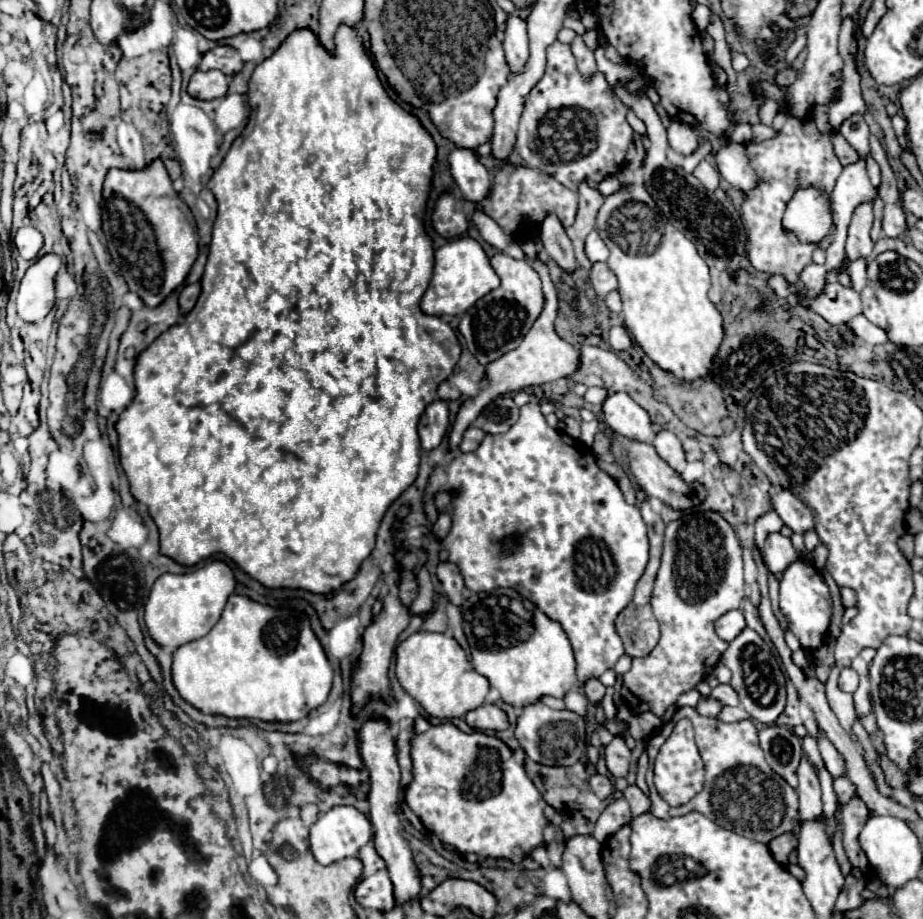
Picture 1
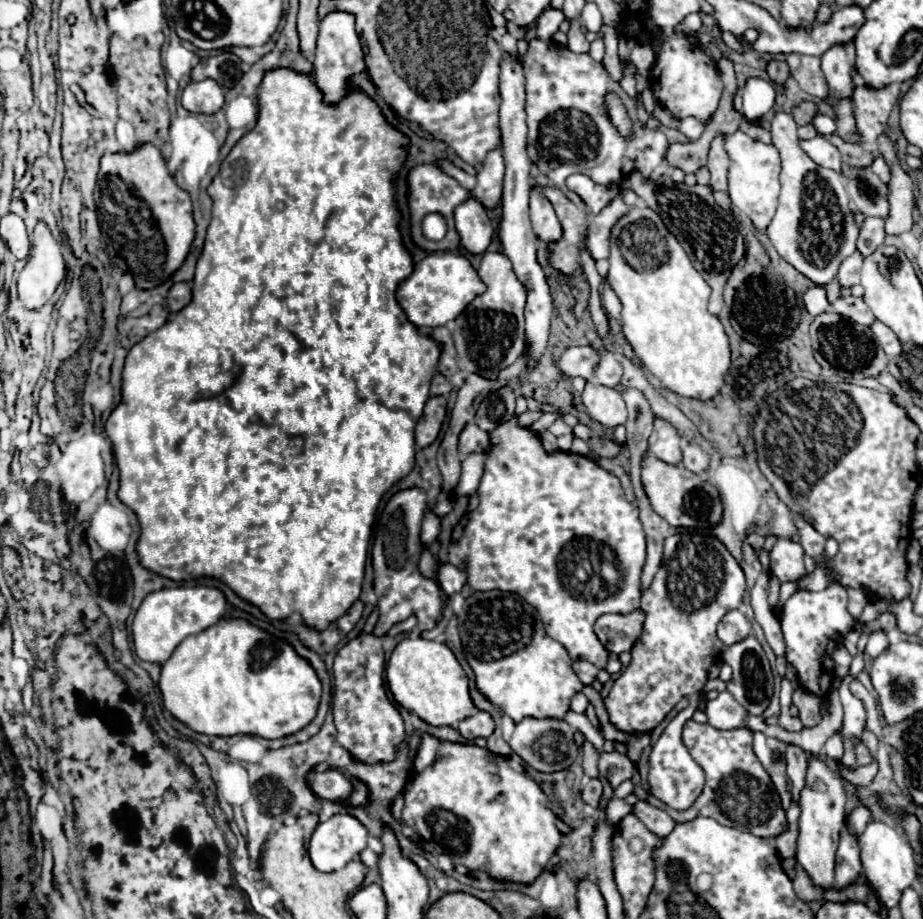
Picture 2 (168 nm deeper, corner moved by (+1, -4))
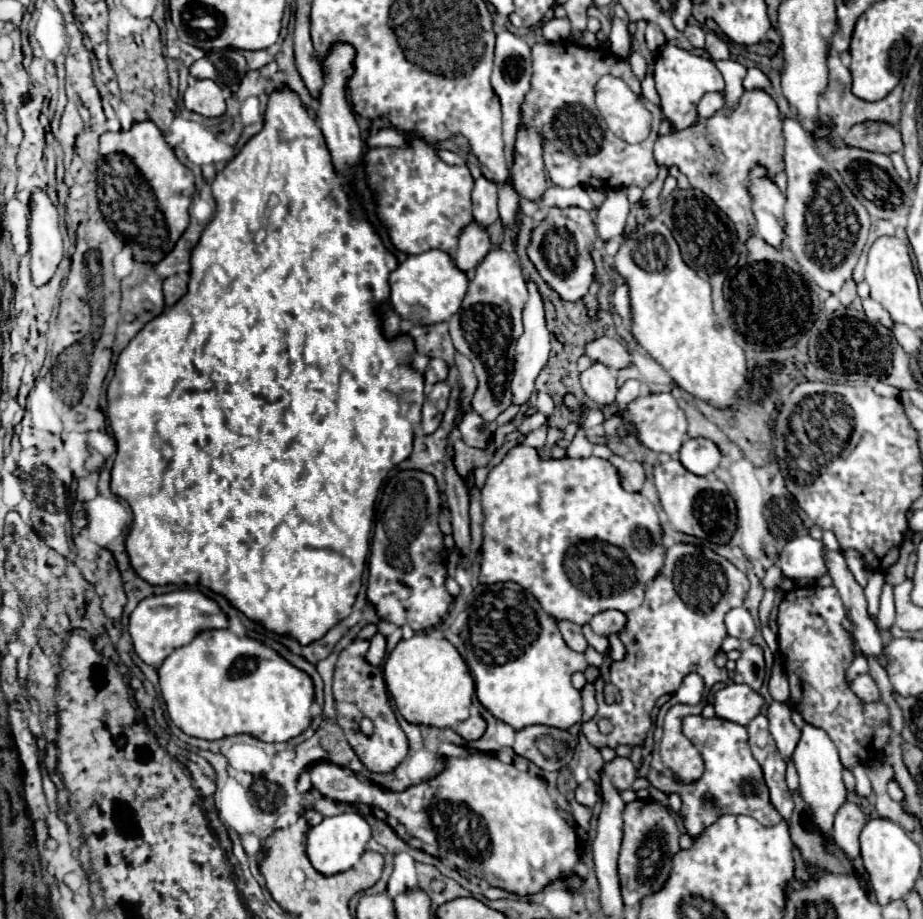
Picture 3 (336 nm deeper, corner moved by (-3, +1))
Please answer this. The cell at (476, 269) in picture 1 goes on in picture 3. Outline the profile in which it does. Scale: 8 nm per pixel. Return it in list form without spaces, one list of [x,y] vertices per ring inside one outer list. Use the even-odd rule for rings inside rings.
[[[427,251],[421,255],[411,255],[399,263],[399,267],[389,277],[391,285],[391,307],[401,319],[409,319],[417,325],[431,325],[447,321],[459,311],[467,289],[467,273],[457,269],[453,257],[445,251]]]

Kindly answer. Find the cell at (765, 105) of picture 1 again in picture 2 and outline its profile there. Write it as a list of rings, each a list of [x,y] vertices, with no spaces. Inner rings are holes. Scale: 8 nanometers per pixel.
[[[777,112],[771,120],[773,146],[781,156],[781,194],[777,212],[767,228],[767,234],[783,260],[797,272],[807,276],[817,286],[827,286],[835,280],[841,262],[855,252],[859,226],[849,204],[849,194],[843,186],[843,176],[831,168],[817,166],[799,146],[797,124],[785,114]]]

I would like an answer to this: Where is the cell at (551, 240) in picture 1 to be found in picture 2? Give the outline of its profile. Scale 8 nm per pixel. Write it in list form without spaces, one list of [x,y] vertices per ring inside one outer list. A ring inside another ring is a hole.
[[[539,184],[531,186],[531,200],[529,200],[529,216],[535,234],[545,240],[553,242],[561,238],[561,224],[553,212],[553,206],[549,200],[543,196],[543,190]]]

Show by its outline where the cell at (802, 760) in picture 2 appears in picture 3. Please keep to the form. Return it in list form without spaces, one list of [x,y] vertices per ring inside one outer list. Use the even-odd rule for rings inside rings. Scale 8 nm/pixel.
[[[773,701],[769,707],[769,713],[767,713],[767,719],[769,719],[771,735],[777,743],[781,757],[785,761],[791,761],[793,751],[797,747],[797,739],[801,739],[801,731],[791,721],[791,707]]]

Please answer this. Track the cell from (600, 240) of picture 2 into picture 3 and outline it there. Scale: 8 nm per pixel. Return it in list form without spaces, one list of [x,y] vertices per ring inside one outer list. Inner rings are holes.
[[[613,189],[607,191],[605,203],[597,211],[595,227],[597,227],[597,237],[601,241],[611,241],[623,235],[625,231],[625,221],[629,215],[629,199],[627,199],[627,189]]]

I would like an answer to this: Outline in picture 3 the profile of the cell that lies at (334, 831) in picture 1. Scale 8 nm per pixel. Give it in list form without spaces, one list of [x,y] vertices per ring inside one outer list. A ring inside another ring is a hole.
[[[341,813],[335,817],[325,817],[319,825],[315,825],[309,835],[307,835],[307,855],[311,865],[323,873],[323,875],[333,875],[351,869],[361,853],[365,851],[367,841],[371,839],[371,827],[369,823],[357,815],[357,813]]]

